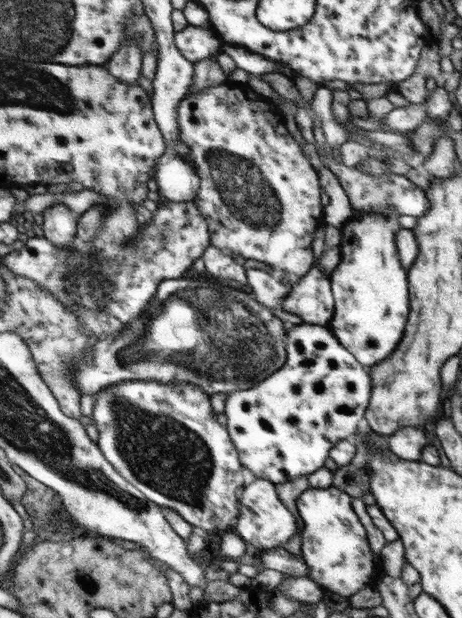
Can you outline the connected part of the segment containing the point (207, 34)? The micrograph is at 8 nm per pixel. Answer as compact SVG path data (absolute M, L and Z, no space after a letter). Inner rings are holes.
M188 25L182 31L175 32L174 43L179 52L192 63L218 55L222 49L222 37L212 28Z

